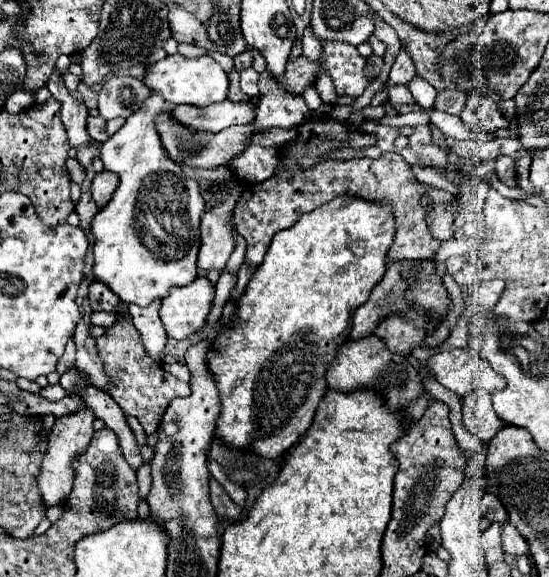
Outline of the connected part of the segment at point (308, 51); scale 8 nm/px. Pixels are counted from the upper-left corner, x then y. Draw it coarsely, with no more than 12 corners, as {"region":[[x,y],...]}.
{"region":[[305,29],[301,39],[303,57],[313,63],[321,63],[323,45]]}

